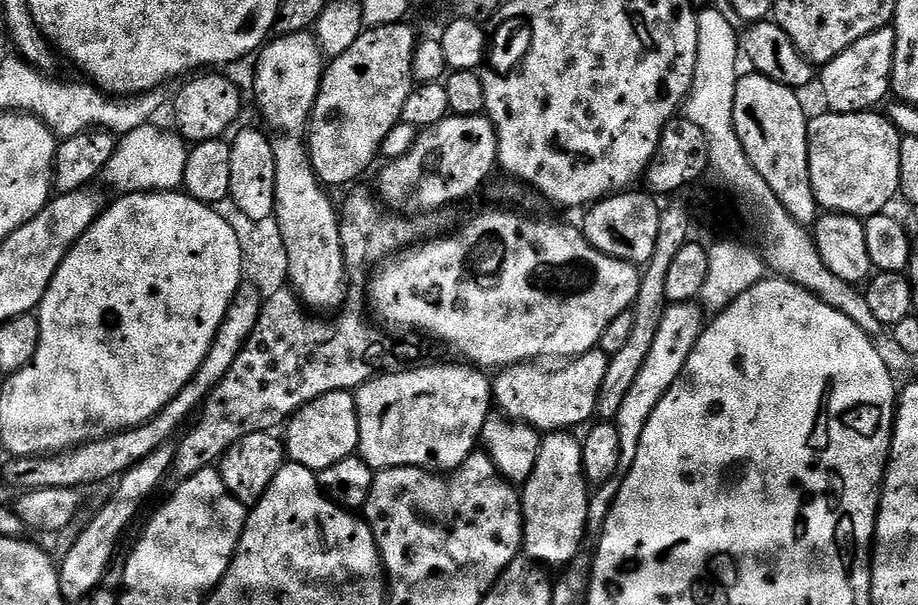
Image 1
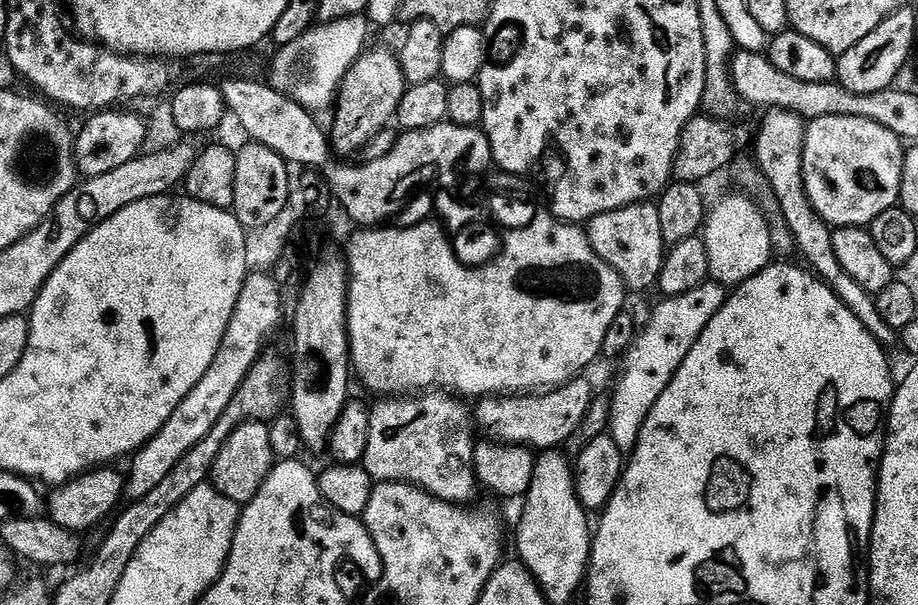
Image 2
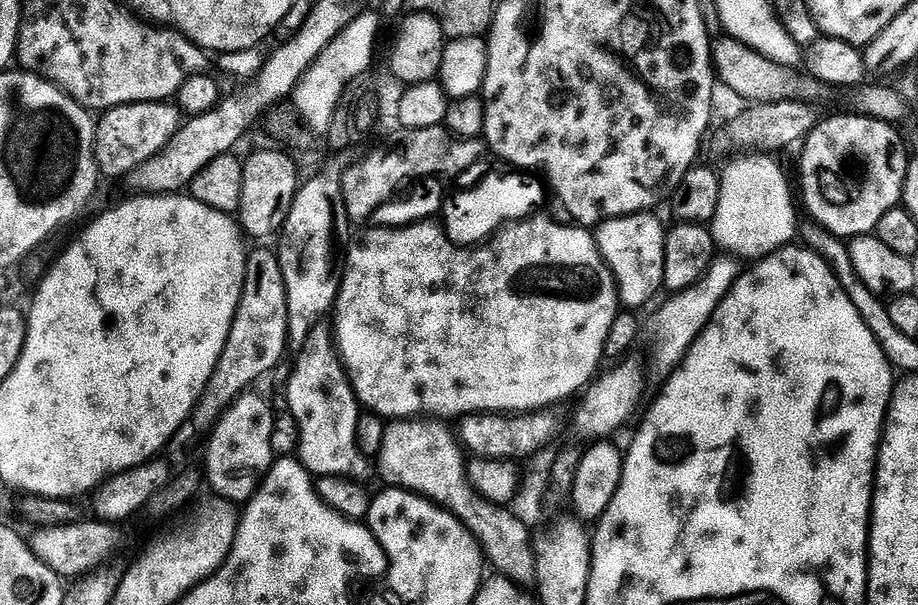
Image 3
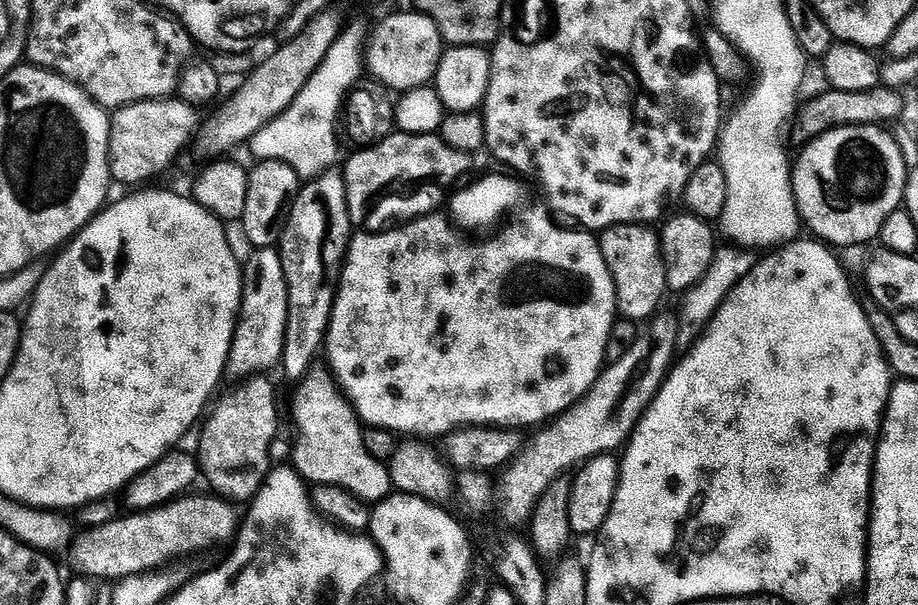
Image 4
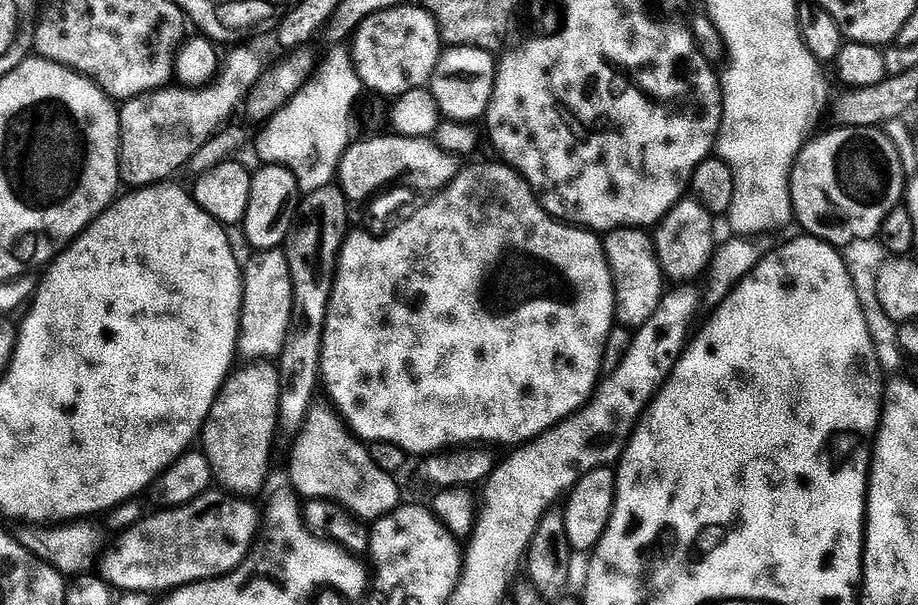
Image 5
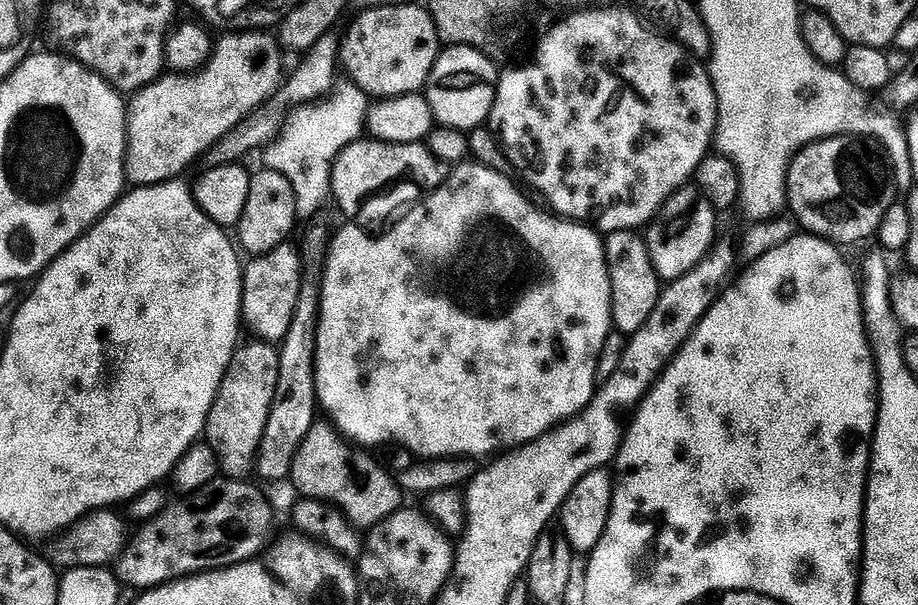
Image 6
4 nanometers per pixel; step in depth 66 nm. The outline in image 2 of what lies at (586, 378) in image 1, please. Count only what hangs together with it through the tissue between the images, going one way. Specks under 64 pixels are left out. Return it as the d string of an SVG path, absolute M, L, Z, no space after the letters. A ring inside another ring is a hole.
M585 378L569 380L559 388L539 394L512 394L507 398L484 398L474 410L477 427L489 432L493 441L501 444L519 444L533 450L556 450L567 445L578 426L586 418L594 402L592 384Z

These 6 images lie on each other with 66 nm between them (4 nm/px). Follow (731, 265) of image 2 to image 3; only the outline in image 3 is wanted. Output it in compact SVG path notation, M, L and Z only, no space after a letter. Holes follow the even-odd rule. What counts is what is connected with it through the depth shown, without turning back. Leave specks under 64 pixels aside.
M744 154L729 166L720 176L720 198L710 231L717 249L740 262L755 262L769 256L780 248L791 245L798 236L796 206L792 202L789 186L778 165L768 154Z

